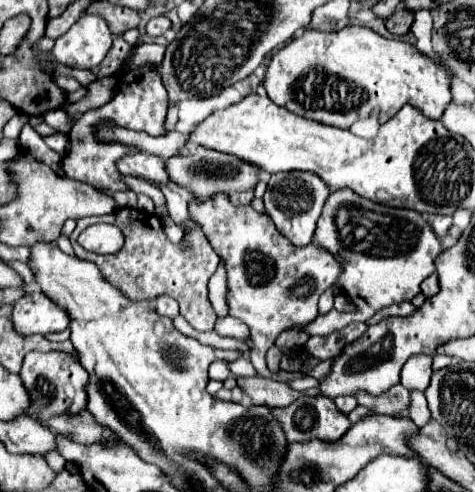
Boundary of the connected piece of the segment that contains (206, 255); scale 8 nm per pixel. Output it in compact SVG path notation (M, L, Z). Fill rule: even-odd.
M118 209L110 215L100 217L86 217L80 219L74 233L70 235L70 243L80 259L86 259L94 265L98 265L102 277L112 283L114 287L120 287L122 293L132 301L154 301L160 295L170 295L178 301L180 313L186 317L186 321L198 329L198 331L214 331L216 325L216 313L212 309L212 303L208 299L208 279L218 269L218 255L212 251L208 239L200 233L190 233L182 239L182 245L174 245L168 241L168 237L162 231L162 223L156 215L148 215L138 209ZM84 223L112 223L118 229L122 229L124 235L124 247L114 255L96 255L78 245L78 235L86 229Z

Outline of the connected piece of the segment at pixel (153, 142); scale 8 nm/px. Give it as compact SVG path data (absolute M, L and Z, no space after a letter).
M104 125L100 129L100 137L104 139L116 139L116 141L122 141L122 143L134 143L134 145L140 145L146 153L152 153L152 155L158 155L158 157L164 157L164 159L170 159L178 153L182 153L186 141L188 141L188 133L178 133L178 131L170 131L166 133L164 137L150 137L150 135L144 135L144 133L136 133L136 131L128 131L124 133L124 129L116 129L112 133L112 127L110 125Z

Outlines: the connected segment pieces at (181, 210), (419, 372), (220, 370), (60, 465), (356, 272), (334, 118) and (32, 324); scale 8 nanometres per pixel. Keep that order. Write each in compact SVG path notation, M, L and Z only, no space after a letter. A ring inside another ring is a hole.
M153 185L160 188L164 194L170 217L184 230L184 234L186 235L189 230L184 222L191 220L188 213L188 200L182 198L177 192L175 192L171 185Z
M412 355L404 369L402 369L402 385L406 389L418 389L418 391L426 391L428 383L430 383L430 375L432 375L432 357L430 355Z
M214 361L209 367L208 375L210 379L225 381L230 375L228 361Z
M54 451L54 453L50 453L48 457L46 457L46 463L50 465L50 469L54 471L54 473L62 473L64 471L64 465L66 465L66 461L64 461L64 457L58 453L58 451Z
M350 189L330 193L312 243L326 249L342 263L342 275L336 279L336 285L356 305L356 313L332 309L326 315L316 317L304 329L308 335L330 335L348 323L366 321L372 313L392 303L410 301L420 293L420 283L434 273L434 257L442 251L438 237L420 213L372 203Z
M344 27L334 33L308 29L300 39L294 39L286 47L274 51L262 85L274 103L296 105L296 113L306 119L330 125L338 123L340 129L348 129L354 121L366 119L374 111L380 111L382 123L386 123L406 103L420 109L422 115L428 119L440 119L446 105L452 101L450 83L452 75L444 69L444 65L434 61L432 57L424 57L414 45L398 39L380 37L368 27Z
M34 291L14 303L12 323L16 331L22 335L32 335L32 333L44 335L68 329L70 317L66 309L52 303L52 299L46 297L42 291Z

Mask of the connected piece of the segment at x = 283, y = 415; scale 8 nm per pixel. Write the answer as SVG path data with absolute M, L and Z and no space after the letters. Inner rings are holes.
M302 395L288 407L272 409L272 415L284 427L288 443L310 439L338 441L352 425L330 397Z

